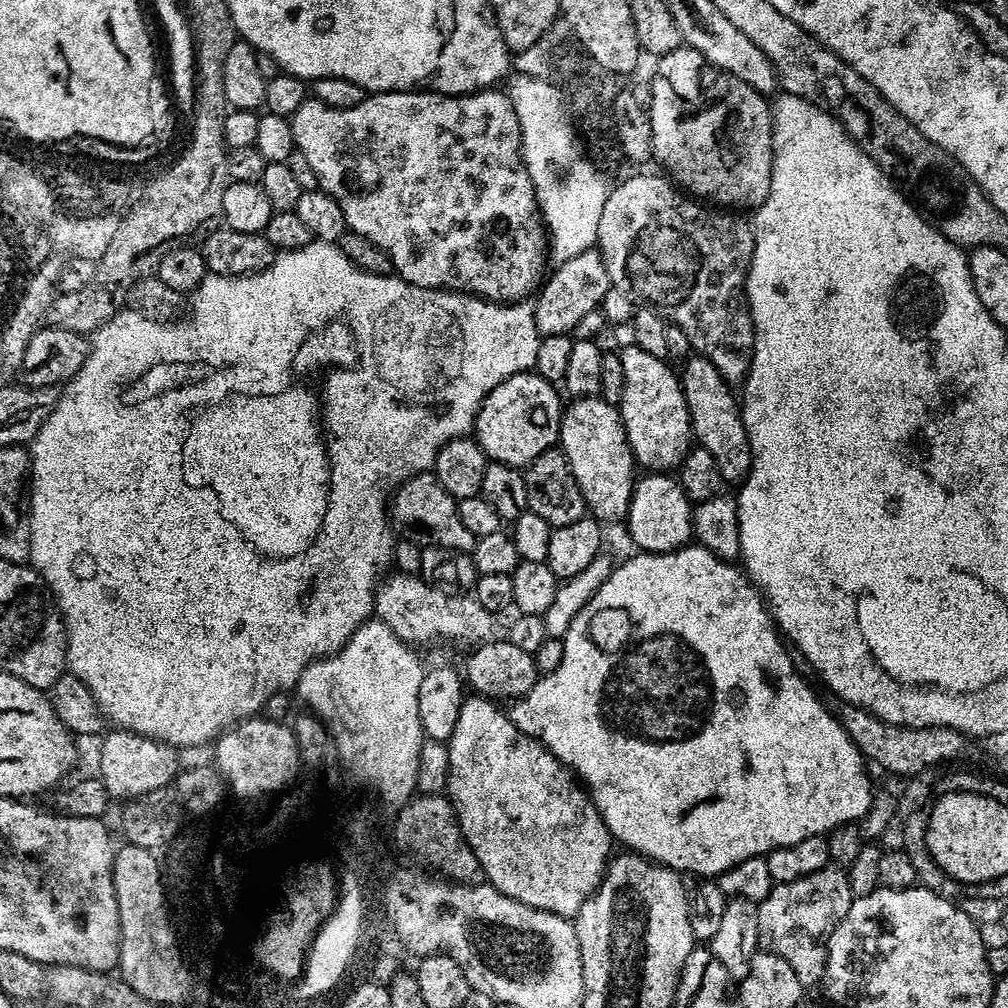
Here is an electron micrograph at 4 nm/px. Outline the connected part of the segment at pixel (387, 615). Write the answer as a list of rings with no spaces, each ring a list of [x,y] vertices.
[[[398,571],[381,579],[376,589],[374,612],[409,646],[436,644],[439,640],[444,644],[483,644],[493,639],[495,632],[492,631],[496,628],[497,620],[494,613],[478,603],[475,595],[442,594],[442,590],[434,590],[434,586],[421,580],[419,575],[411,576]]]

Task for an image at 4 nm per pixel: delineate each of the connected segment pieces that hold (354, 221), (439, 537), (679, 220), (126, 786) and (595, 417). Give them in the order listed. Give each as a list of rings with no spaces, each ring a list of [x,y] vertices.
[[[419,90],[415,92],[377,92],[375,94],[365,95],[364,100],[358,102],[358,106],[350,106],[349,108],[331,108],[323,104],[321,100],[305,98],[302,102],[302,106],[298,106],[298,110],[290,119],[292,122],[294,142],[296,143],[296,151],[301,152],[302,155],[310,161],[310,167],[314,169],[314,174],[320,183],[319,191],[330,194],[334,198],[334,202],[338,202],[338,206],[342,206],[345,225],[347,225],[351,231],[357,232],[362,238],[366,238],[370,242],[374,242],[374,246],[386,250],[395,275],[401,276],[406,282],[410,282],[419,288],[443,288],[446,292],[463,292],[470,296],[479,296],[481,300],[487,300],[489,302],[520,302],[528,298],[528,295],[530,295],[532,291],[535,293],[538,285],[545,279],[546,270],[544,272],[544,256],[546,260],[546,257],[549,255],[548,245],[546,243],[546,230],[538,219],[538,212],[534,207],[532,183],[530,182],[527,172],[524,171],[524,162],[520,158],[520,127],[518,126],[518,114],[514,114],[512,99],[508,97],[507,91],[477,90],[467,94],[449,94],[446,96],[438,94],[437,92],[422,92]]]
[[[423,472],[405,480],[390,500],[390,523],[403,539],[421,546],[437,544],[450,550],[472,552],[478,537],[470,534],[458,518],[458,506],[453,496],[438,483],[432,472]]]
[[[667,175],[660,176],[632,176],[629,180],[621,182],[617,188],[613,187],[606,198],[606,206],[602,206],[602,218],[598,218],[598,234],[596,235],[595,247],[600,253],[602,262],[608,271],[608,283],[617,293],[624,289],[624,268],[632,272],[632,284],[640,288],[640,293],[644,295],[639,298],[647,307],[655,308],[665,321],[676,324],[686,334],[690,342],[692,352],[697,356],[705,356],[722,374],[722,378],[729,384],[736,386],[748,375],[748,367],[752,361],[752,351],[754,350],[754,326],[752,325],[752,311],[748,309],[748,294],[746,285],[748,282],[748,267],[754,254],[754,228],[751,223],[743,220],[743,215],[733,214],[728,210],[717,210],[712,206],[705,206],[695,199],[689,198]]]
[[[112,730],[112,733],[104,740],[100,748],[100,772],[98,779],[106,786],[109,797],[120,799],[120,802],[127,802],[141,796],[150,794],[159,788],[168,788],[176,779],[178,765],[176,765],[177,749],[170,744],[164,744],[160,740],[151,740],[148,736],[139,736],[136,732],[123,730]]]
[[[585,396],[571,401],[572,405],[563,409],[560,417],[559,447],[563,448],[566,458],[572,467],[574,478],[584,495],[585,509],[595,519],[605,525],[616,524],[625,519],[630,510],[632,501],[632,485],[638,479],[638,465],[632,457],[632,447],[628,441],[628,435],[624,429],[624,423],[620,417],[619,407],[615,404],[607,404],[604,400],[595,396]]]

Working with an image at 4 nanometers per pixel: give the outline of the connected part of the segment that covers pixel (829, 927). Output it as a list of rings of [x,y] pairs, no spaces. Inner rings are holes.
[[[840,866],[814,870],[814,874],[806,874],[806,878],[776,884],[768,897],[756,905],[759,947],[786,958],[805,986],[819,985],[828,961],[830,934],[834,934],[838,922],[846,918],[853,899],[847,871]]]

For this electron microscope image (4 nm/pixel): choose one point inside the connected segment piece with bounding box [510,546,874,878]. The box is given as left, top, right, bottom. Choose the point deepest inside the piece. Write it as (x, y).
(674, 675)

